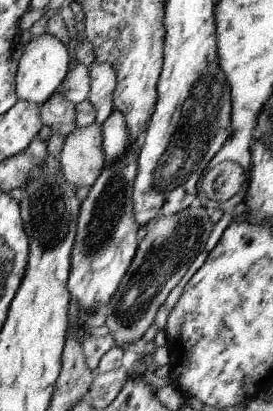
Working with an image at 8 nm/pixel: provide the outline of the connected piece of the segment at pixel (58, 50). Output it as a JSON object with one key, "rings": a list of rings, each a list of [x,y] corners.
{"rings":[[[47,32],[40,36],[32,36],[30,42],[25,46],[25,51],[20,57],[21,64],[18,65],[18,99],[32,101],[40,107],[61,87],[62,81],[68,75],[70,57],[68,57],[68,51],[61,39]]]}

